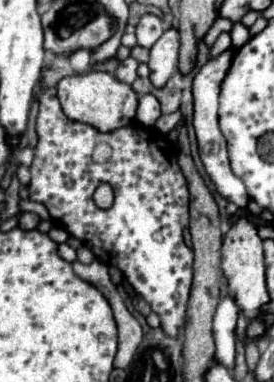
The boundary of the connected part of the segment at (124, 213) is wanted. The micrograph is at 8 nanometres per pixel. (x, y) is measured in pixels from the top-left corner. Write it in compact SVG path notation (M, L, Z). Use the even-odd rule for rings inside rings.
M47 87L39 101L39 141L35 147L35 159L31 163L29 199L43 203L51 219L59 223L71 237L83 241L95 257L101 261L109 259L109 263L125 275L135 293L139 293L151 305L153 313L161 317L161 329L167 335L177 337L179 325L183 325L185 319L193 277L193 251L183 241L183 229L189 223L189 191L187 181L177 165L177 155L171 151L165 137L153 127L129 123L115 131L101 133L91 125L71 121L59 107L55 87ZM99 183L109 183L115 191L115 201L109 209L99 209L93 203L93 191L99 187Z

